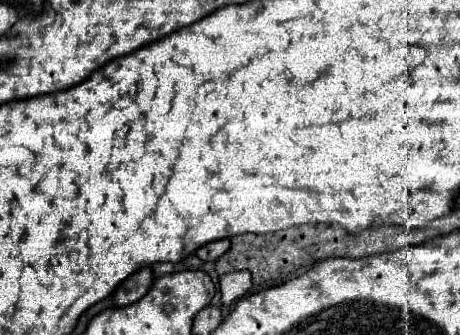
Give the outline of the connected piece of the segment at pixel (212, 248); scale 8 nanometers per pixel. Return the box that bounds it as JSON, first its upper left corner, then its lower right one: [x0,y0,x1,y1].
[196,239,230,261]

